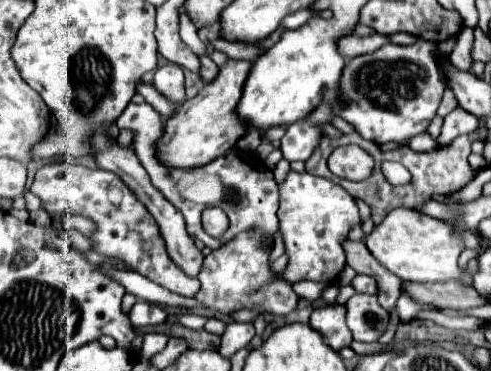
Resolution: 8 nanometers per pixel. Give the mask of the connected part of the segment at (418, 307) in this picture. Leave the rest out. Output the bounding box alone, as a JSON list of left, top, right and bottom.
[396,292,438,324]

